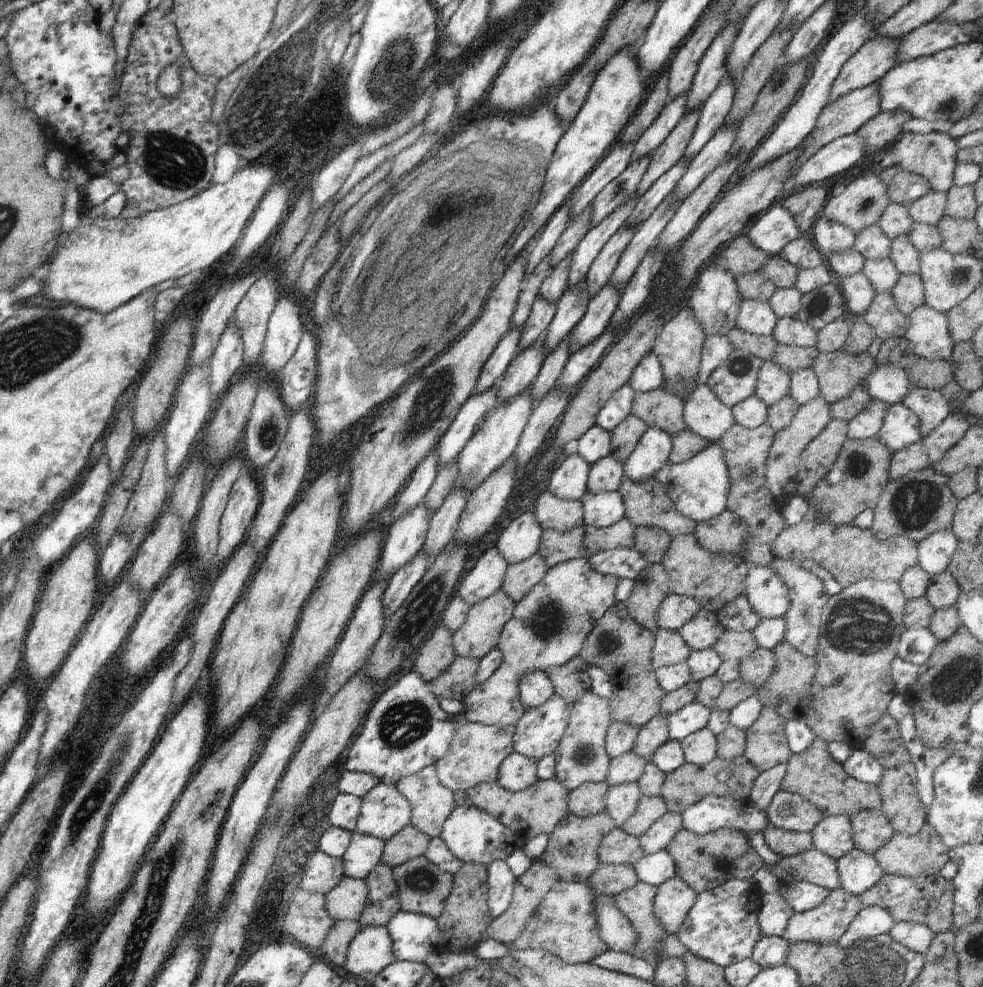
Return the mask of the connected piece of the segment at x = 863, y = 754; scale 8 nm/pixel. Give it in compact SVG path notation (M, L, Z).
M856 748L852 756L843 764L845 774L864 782L864 784L878 784L882 782L882 765L870 752Z

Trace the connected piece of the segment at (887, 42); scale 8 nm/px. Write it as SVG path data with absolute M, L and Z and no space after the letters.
M875 35L862 44L862 48L859 48L840 69L832 84L828 103L853 90L876 83L886 72L894 68L894 62L898 60L898 44L902 38L904 35L900 38Z

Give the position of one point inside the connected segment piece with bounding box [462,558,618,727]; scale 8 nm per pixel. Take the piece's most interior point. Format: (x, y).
(548, 626)

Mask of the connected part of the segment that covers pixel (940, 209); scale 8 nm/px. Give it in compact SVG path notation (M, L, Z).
M930 191L926 196L914 200L908 212L914 223L937 226L945 215L947 193Z

